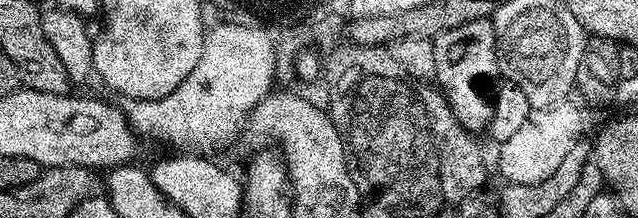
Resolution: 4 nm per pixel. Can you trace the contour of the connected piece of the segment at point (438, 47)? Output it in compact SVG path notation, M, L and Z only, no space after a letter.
M481 17L472 23L464 23L464 27L452 27L452 31L444 31L439 37L433 38L434 50L436 51L436 71L434 81L437 88L446 96L446 101L452 107L456 119L467 131L478 135L489 126L492 119L494 103L492 100L492 85L490 80L498 73L498 52L494 42L493 20Z

